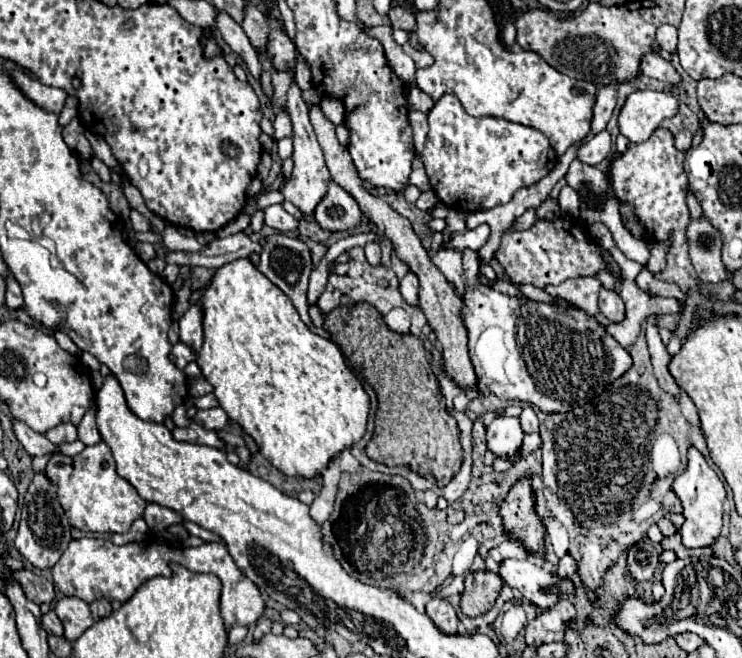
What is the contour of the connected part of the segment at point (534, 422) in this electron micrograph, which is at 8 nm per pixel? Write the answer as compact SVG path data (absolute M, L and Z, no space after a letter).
M525 406L523 408L523 412L521 412L521 416L519 416L519 420L521 420L521 428L523 428L523 432L535 432L537 428L539 428L539 420L537 420L537 414L533 412L533 408L531 406Z

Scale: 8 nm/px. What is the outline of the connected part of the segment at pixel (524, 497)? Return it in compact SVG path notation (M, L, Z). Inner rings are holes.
M523 478L511 488L499 514L503 518L505 530L511 536L515 536L515 540L519 540L527 550L531 552L543 550L545 526L535 512L531 478Z

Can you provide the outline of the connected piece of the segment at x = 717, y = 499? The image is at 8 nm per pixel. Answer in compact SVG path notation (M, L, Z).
M689 446L687 450L687 466L681 474L675 476L673 490L677 498L683 504L683 514L685 514L685 524L681 526L681 538L685 548L699 548L699 546L711 546L715 538L721 532L721 516L723 516L723 502L725 502L725 486L721 478L715 474L713 468L709 468L707 460L703 454L695 448Z

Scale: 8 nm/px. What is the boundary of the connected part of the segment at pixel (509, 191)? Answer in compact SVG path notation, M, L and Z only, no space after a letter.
M451 94L435 102L435 106L427 116L429 116L429 134L421 158L437 200L451 210L469 214L507 204L519 188L529 188L537 184L559 162L547 136L543 136L539 130L503 118L473 118L465 112L461 102Z

